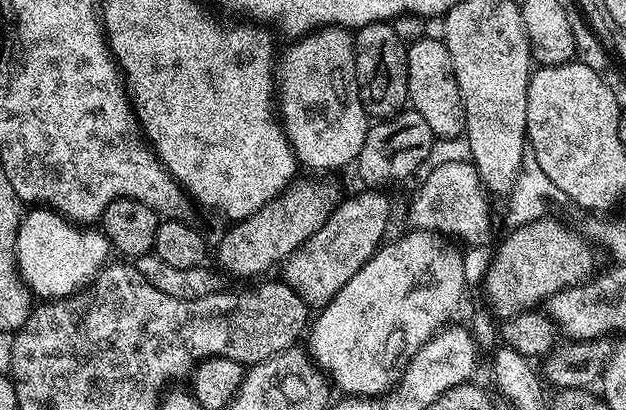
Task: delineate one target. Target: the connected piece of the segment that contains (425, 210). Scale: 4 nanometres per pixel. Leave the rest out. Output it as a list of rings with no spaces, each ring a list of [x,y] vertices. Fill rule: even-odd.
[[[448,159],[438,164],[417,189],[408,219],[413,228],[435,231],[437,235],[451,237],[461,244],[473,243],[480,247],[492,235],[492,207],[488,199],[490,193],[484,188],[475,165],[470,161],[463,163],[460,159]]]

